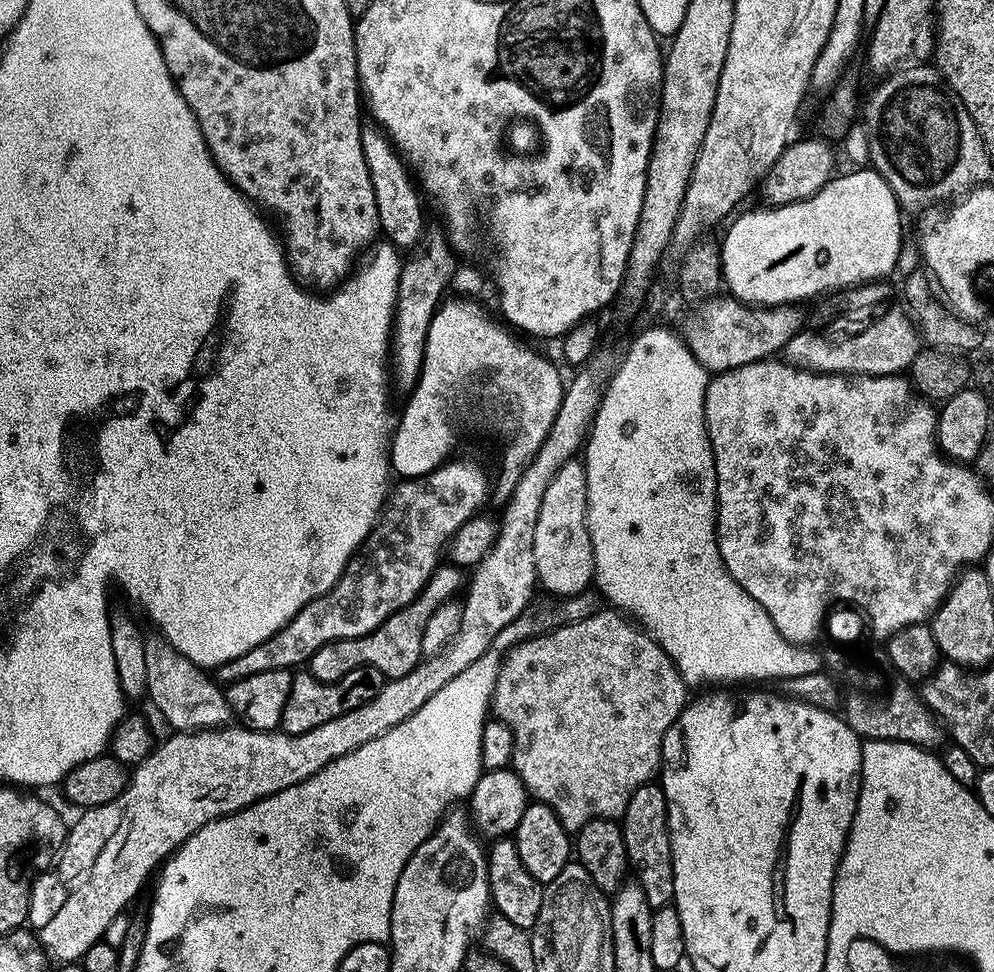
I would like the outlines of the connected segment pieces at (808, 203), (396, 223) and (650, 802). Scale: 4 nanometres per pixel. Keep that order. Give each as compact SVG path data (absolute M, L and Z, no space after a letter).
M860 166L855 170L848 170L845 176L841 174L833 175L827 186L818 190L816 194L808 200L794 202L792 204L781 204L779 206L759 206L753 212L748 212L745 216L737 215L731 221L728 233L724 236L724 244L719 245L720 249L720 270L722 273L722 284L730 293L731 297L740 300L741 303L749 306L773 306L773 305L799 305L799 300L808 300L823 297L825 294L835 293L837 290L848 290L853 286L863 285L865 282L883 281L883 276L896 264L896 259L900 256L900 215L902 209L896 201L896 195L890 190L890 186L877 174L875 168L871 166Z
M361 127L360 138L362 154L366 158L366 166L370 170L370 182L374 186L374 198L378 202L380 232L388 235L385 236L387 243L395 244L397 249L415 249L420 244L421 237L426 230L424 214L420 210L421 195L418 193L417 185L414 183L405 161L392 147L392 141L380 131L379 127L371 127Z
M649 782L634 790L634 798L626 806L622 817L626 854L631 871L636 871L635 883L642 886L646 902L657 910L673 903L674 862L672 837L668 835L668 803L659 783Z

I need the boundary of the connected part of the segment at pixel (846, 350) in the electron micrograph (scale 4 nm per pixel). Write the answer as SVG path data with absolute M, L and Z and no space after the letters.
M888 312L865 326L853 336L828 341L824 334L801 330L786 342L782 356L800 370L817 374L847 374L850 376L898 376L909 371L911 364L922 349L922 336L911 315Z

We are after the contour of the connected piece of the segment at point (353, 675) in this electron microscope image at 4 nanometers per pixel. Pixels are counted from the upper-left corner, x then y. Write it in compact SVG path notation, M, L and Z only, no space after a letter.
M358 666L350 670L338 682L318 682L306 670L300 670L292 677L290 698L286 698L286 706L282 710L280 728L294 734L306 734L306 730L314 730L314 726L322 726L322 722L330 722L330 718L338 718L338 714L346 714L346 710L358 710L370 698L378 698L378 690L386 682L382 670L374 670L374 666Z

